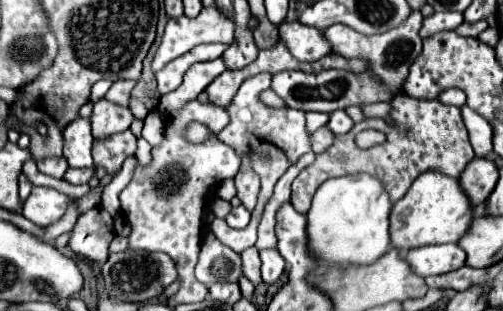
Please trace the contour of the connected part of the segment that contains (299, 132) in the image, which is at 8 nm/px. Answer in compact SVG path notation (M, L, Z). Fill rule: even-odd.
M259 73L251 79L247 79L241 85L241 89L237 91L237 95L233 97L233 101L225 107L225 111L229 113L229 119L231 119L229 125L215 136L219 141L235 147L241 157L249 157L251 163L253 163L253 169L261 177L261 189L259 189L259 195L257 195L257 205L255 205L255 209L251 213L251 221L245 229L231 229L227 223L223 223L223 219L215 219L211 223L211 231L219 237L221 243L231 247L235 253L241 253L243 249L255 245L257 225L261 221L261 213L263 213L265 203L273 195L273 187L275 187L277 179L301 155L311 151L311 135L305 129L305 113L303 111L297 111L297 109L291 109L291 107L273 109L273 107L267 107L259 101L259 93L263 89L267 89L269 85L271 85L271 73ZM261 153L265 153L265 159L259 159Z

